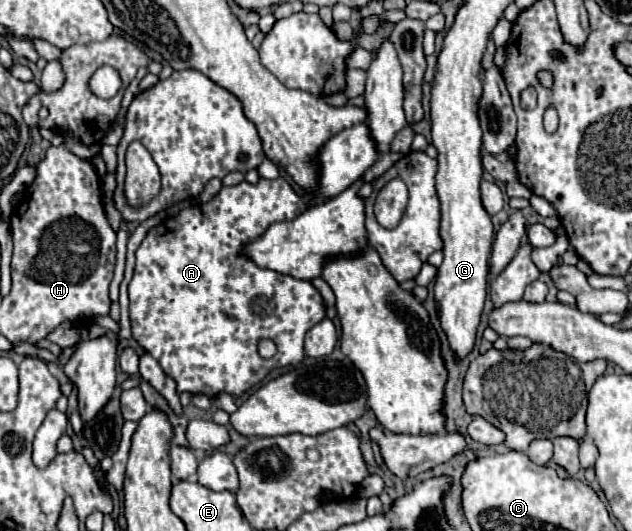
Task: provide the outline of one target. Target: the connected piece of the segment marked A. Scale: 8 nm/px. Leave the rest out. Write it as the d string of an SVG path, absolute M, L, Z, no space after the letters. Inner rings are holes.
M282 176L276 180L260 178L258 184L240 182L236 186L224 186L208 204L186 208L176 218L148 232L136 250L134 278L128 286L132 336L176 380L178 392L204 392L210 396L228 392L240 396L260 384L270 370L302 362L306 332L326 316L322 296L310 282L298 282L272 270L258 270L254 262L238 258L234 250L242 242L258 238L270 222L282 222L302 214L308 208L308 198L310 194L298 196ZM260 338L272 338L278 346L278 352L270 360L258 356L256 344Z

